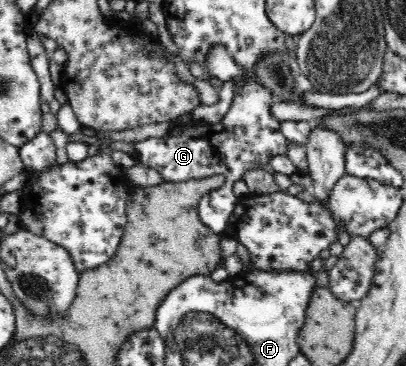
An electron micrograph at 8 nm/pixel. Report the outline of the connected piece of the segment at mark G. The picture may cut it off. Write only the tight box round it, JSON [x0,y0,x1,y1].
[135,44,289,233]

